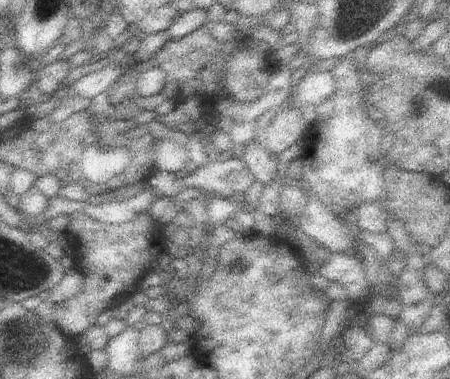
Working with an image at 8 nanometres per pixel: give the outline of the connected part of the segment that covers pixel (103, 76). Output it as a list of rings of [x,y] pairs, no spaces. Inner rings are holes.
[[[113,60],[106,67],[84,74],[70,85],[67,94],[77,95],[92,101],[98,94],[113,89],[122,74],[122,65]]]

